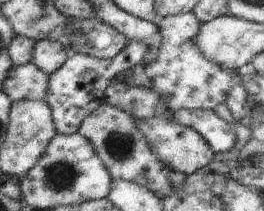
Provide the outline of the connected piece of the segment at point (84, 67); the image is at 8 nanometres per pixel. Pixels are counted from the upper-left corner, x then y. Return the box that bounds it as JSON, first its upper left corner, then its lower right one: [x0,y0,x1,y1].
[43,41,152,135]

